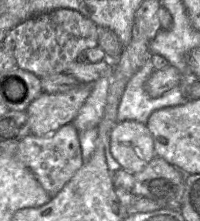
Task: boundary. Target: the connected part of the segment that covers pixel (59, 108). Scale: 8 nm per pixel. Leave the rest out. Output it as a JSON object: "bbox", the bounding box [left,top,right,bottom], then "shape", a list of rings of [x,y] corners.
{"bbox":[26,84,92,136],"shape":[[[81,84],[62,93],[43,92],[26,108],[30,134],[44,136],[71,124],[90,95],[92,84]]]}

